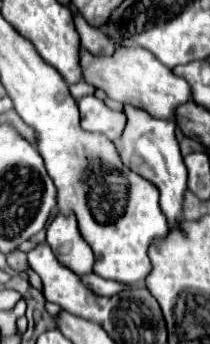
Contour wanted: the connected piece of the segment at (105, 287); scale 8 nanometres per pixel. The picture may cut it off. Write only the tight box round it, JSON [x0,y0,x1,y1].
[80,273,128,297]

